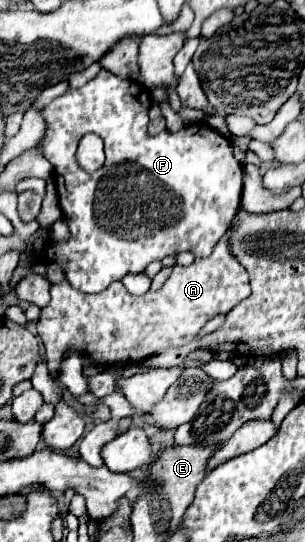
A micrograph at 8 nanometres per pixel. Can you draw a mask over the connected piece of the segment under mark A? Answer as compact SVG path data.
M222 237L222 241L218 241L218 245L210 253L210 257L196 259L188 267L174 265L172 275L168 277L168 281L164 283L164 287L160 291L148 291L146 295L134 297L124 289L124 285L120 281L116 281L98 295L86 295L86 293L74 289L68 281L62 281L62 283L54 283L50 287L50 295L52 295L52 299L42 309L42 317L38 319L38 335L40 335L44 351L46 351L48 371L56 379L56 373L60 369L60 363L64 361L66 349L80 351L84 357L88 357L96 363L134 365L166 347L188 345L212 317L226 315L240 301L244 301L250 295L250 283L248 283L246 269L242 269L242 265L230 255L228 239Z

